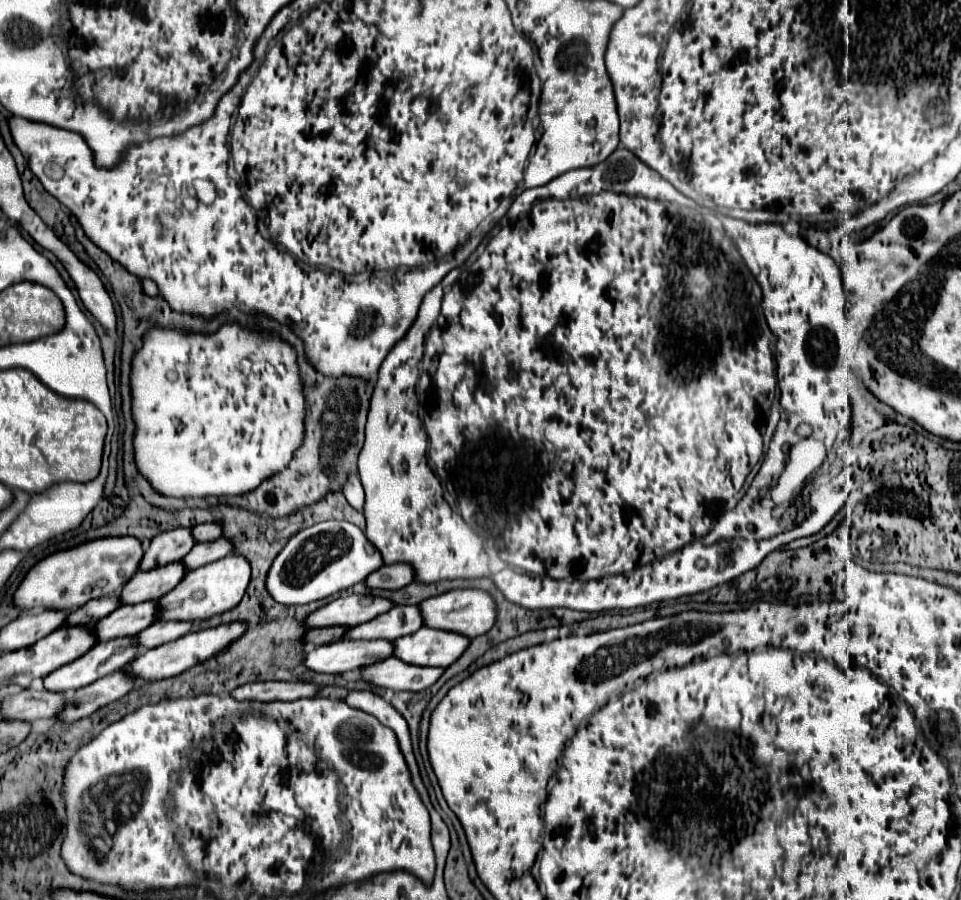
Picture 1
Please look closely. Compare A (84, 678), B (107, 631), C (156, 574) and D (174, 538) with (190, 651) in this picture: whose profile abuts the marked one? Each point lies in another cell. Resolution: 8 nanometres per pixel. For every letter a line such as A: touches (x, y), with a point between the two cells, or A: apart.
A: touches (133, 660)
B: apart
C: apart
D: apart

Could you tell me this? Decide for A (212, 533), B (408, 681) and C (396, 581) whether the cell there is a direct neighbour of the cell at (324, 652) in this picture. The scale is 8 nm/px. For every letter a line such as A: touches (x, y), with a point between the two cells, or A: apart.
A: apart
B: touches (377, 661)
C: apart

